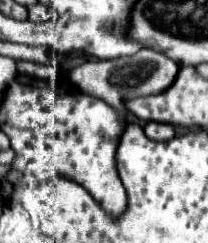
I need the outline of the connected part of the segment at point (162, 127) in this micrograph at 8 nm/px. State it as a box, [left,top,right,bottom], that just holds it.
[145,123,175,141]

